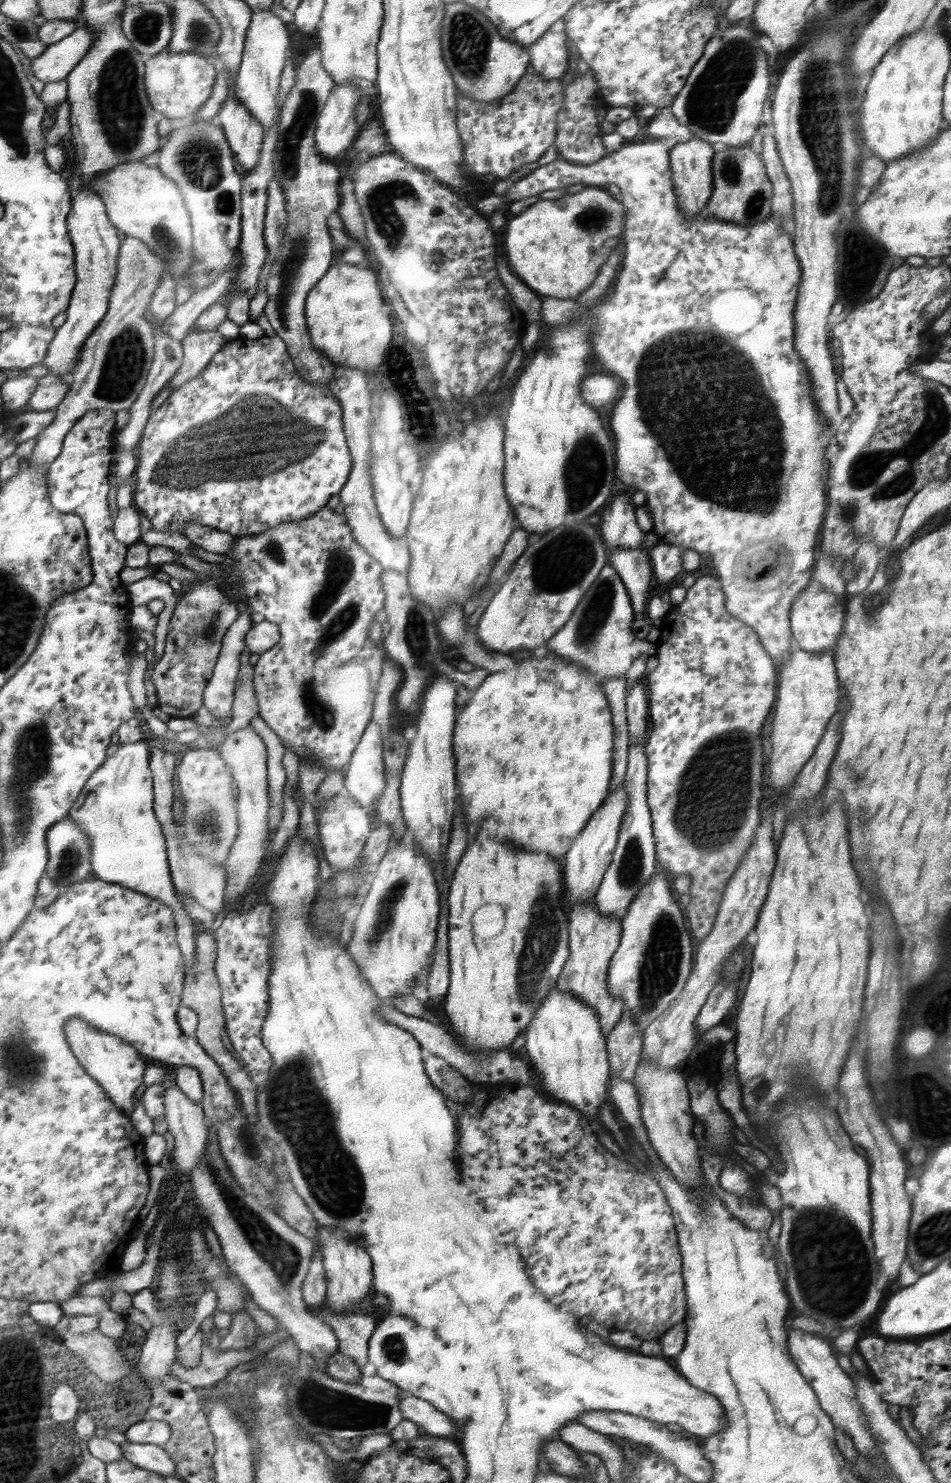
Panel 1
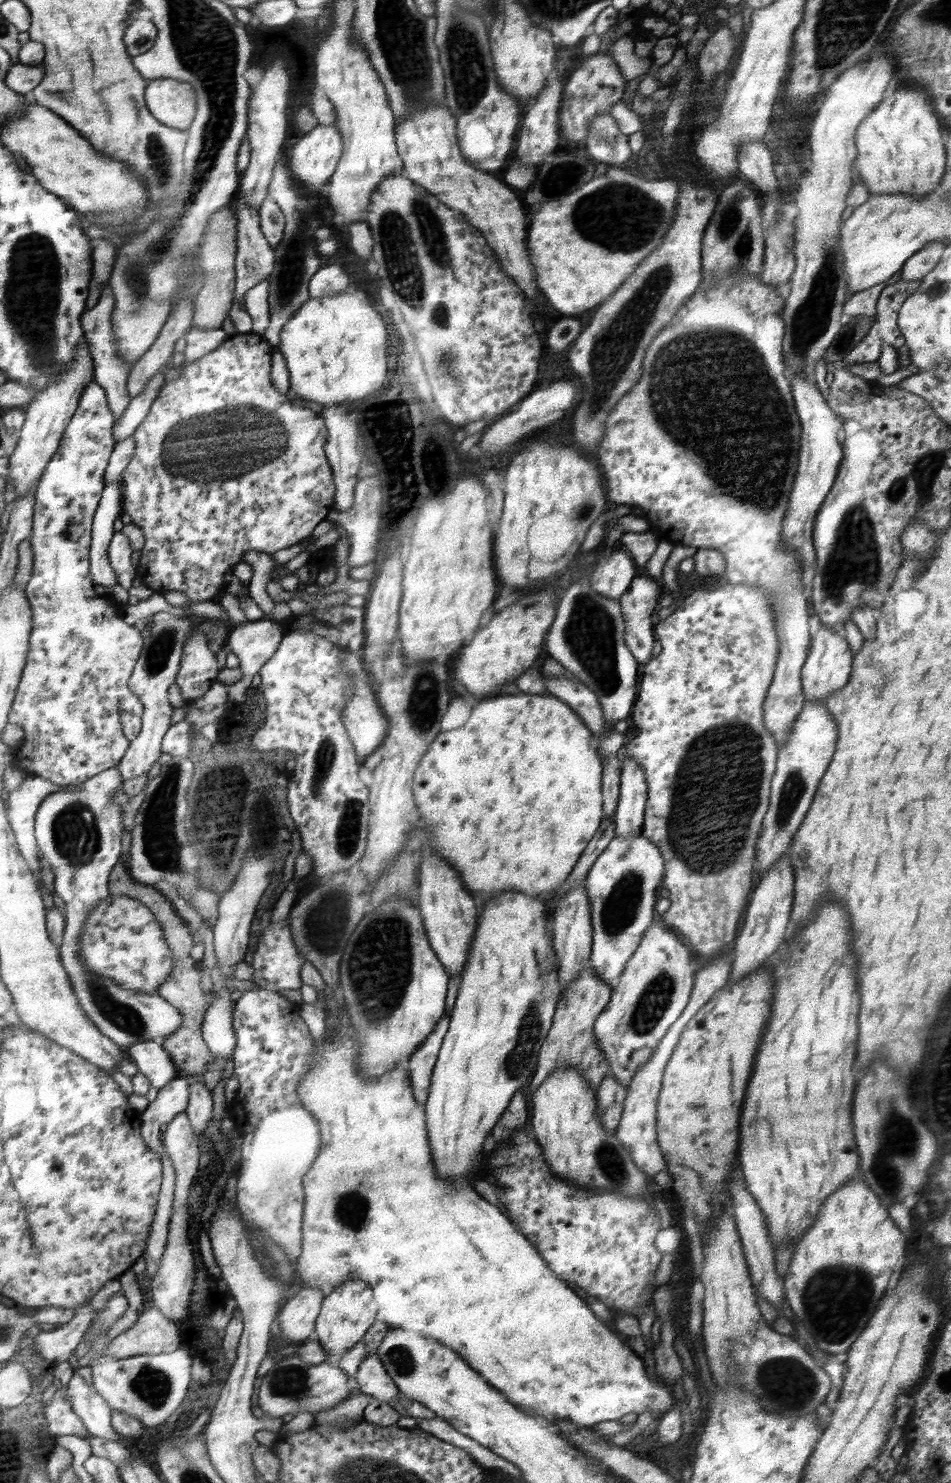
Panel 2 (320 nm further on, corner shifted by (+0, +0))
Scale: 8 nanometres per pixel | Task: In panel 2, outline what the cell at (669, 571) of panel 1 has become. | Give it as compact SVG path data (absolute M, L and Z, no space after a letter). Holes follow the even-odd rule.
M636 577L632 587L619 598L626 623L626 642L640 664L646 664L652 656L655 636L651 617L660 601L662 581Z

